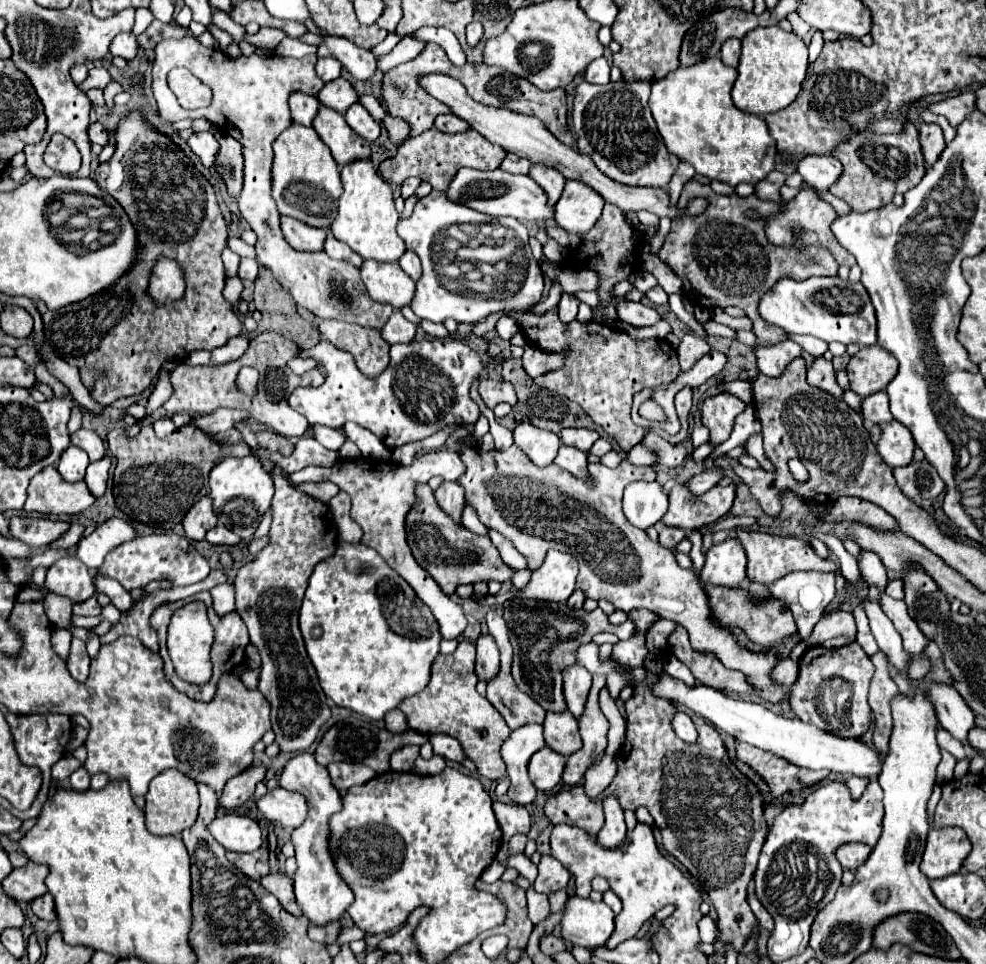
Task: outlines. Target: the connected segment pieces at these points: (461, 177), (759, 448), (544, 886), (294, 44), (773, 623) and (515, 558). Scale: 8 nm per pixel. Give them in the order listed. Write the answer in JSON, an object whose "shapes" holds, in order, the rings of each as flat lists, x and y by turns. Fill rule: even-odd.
{"shapes":[[[459,170,457,178,453,178,449,190,449,200,461,202,477,212,485,212,489,216,511,216,519,222,537,222,551,220,555,208,547,204,545,190,531,178,523,174,509,174,505,170,481,172,481,170]],[[753,434,753,436,745,442,745,450,747,450,753,458,757,458,759,464,761,464,765,470,773,470,773,464,767,460,767,456,765,456,765,452,763,452,763,438,761,438,761,434]],[[549,854,547,856,541,856,541,862,539,862,539,876,533,884,535,892,543,892,543,894,551,894,555,890,561,890,567,886,571,874,567,868,561,866,561,862,557,862,555,858,551,858]],[[285,38,279,42,277,54,281,56,295,56,295,58,301,58,301,56,307,56,307,54,315,54,317,52,317,46,309,46,309,44,303,44,295,38]],[[705,586,705,588,709,594,709,602,713,604,713,616,717,616,717,620,725,626,743,628,753,642,763,644,765,648,775,648,777,644,781,644,783,638,789,638,791,634,797,632,797,624,791,610,779,598,767,596,763,600,755,600,747,590,747,586,735,586,735,588]],[[489,528,489,538,491,538,491,542,497,546,497,550,499,550,499,554,501,554,501,558,503,558,503,562,505,562,507,566,511,566,511,568,515,568,515,570,529,570,527,560,521,558,521,554,517,554,515,546,513,546,509,540,505,540,503,534,499,534,497,530]]]}

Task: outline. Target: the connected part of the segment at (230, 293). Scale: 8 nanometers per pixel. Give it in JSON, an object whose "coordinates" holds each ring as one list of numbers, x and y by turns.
{"coordinates":[[239,276,229,278,229,280,227,280,227,286,225,286,225,290,223,290,225,298,235,304,235,302,241,298,241,292,243,292,243,280,241,280]]}

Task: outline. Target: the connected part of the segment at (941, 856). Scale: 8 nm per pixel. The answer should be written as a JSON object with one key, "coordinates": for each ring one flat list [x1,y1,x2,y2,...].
{"coordinates":[[931,828,927,836,927,848,921,862,921,872,933,880,959,872,965,856,969,854,969,842,963,830,957,828]]}

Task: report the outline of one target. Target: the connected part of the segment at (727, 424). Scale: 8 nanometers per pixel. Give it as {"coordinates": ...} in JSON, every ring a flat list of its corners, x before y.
{"coordinates":[[717,394,713,398,707,398,701,406,701,416,703,416,703,424,711,430,711,444,721,444,729,438,731,430,733,430,733,420,737,414,741,414,745,410,745,404,731,396,731,394]]}

